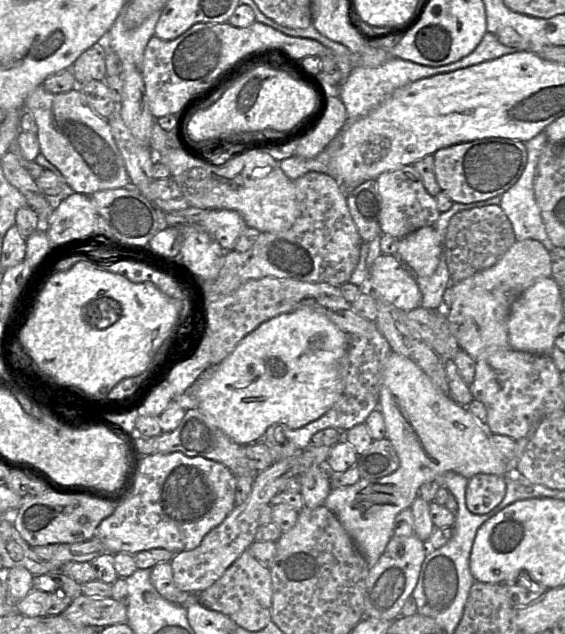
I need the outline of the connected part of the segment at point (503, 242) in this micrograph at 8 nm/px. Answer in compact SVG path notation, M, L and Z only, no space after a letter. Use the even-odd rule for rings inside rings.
M499 205L457 212L450 219L445 239L446 264L451 284L493 266L515 242L512 224Z

